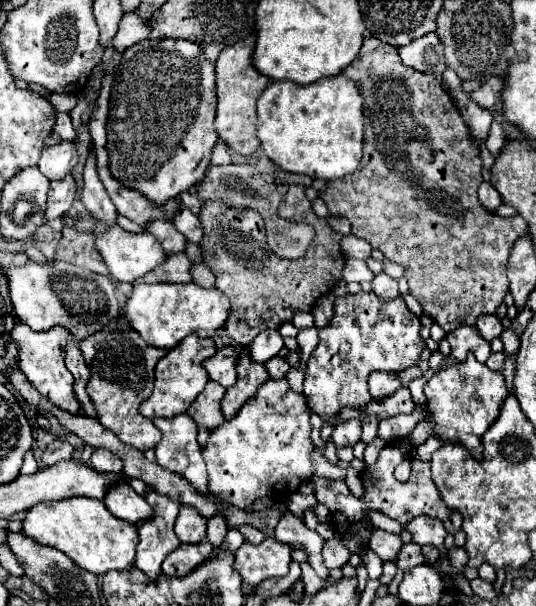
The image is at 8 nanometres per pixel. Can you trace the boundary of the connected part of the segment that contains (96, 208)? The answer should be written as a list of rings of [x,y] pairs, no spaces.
[[[94,150],[88,152],[88,160],[84,166],[84,188],[82,188],[82,202],[88,210],[90,216],[110,222],[116,222],[116,206],[112,204],[112,200],[108,198],[108,192],[104,188],[104,184],[100,182],[98,174],[96,174],[96,154]]]

